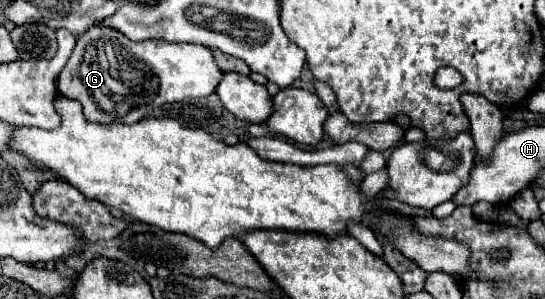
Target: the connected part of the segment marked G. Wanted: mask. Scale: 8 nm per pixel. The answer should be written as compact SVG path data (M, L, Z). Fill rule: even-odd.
M94 23L76 41L76 47L58 75L58 91L64 97L78 99L84 107L84 115L90 121L100 123L136 123L144 119L152 107L164 103L182 101L188 97L206 97L214 93L222 73L214 63L208 47L192 43L170 43L170 41L128 41L120 31Z

